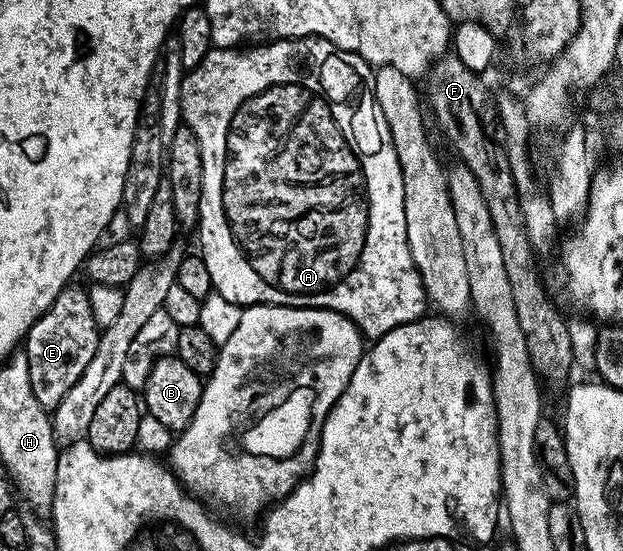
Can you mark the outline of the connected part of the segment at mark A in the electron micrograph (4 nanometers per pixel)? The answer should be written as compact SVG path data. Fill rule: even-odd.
M323 37L274 39L253 47L233 49L211 48L210 54L182 79L182 121L196 135L202 166L204 187L200 195L200 211L196 234L202 244L200 255L212 275L214 289L224 299L239 307L251 305L287 305L297 309L331 309L349 317L363 338L377 339L409 321L419 320L427 312L426 288L406 242L404 219L404 181L392 135L384 124L374 97L375 70L359 53L344 51Z

